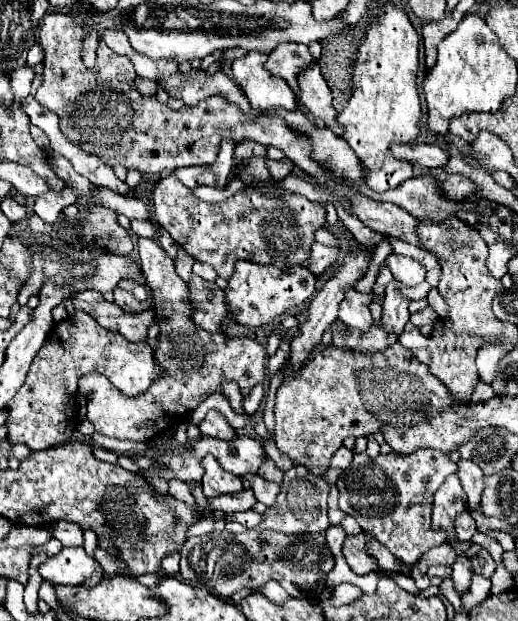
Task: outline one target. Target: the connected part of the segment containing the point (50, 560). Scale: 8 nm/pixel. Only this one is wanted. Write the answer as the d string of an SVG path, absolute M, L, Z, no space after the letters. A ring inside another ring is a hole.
M63 547L57 555L47 557L37 571L43 579L55 585L79 585L83 583L99 563L91 559L83 547Z

